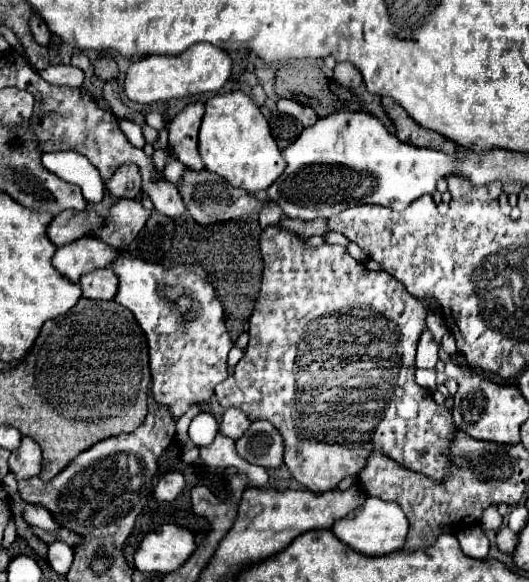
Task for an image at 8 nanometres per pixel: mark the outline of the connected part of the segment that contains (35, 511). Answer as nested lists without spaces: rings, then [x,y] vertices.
[[[24,506],[22,510],[22,516],[26,522],[30,522],[30,526],[40,526],[44,530],[56,530],[58,524],[54,522],[54,518],[50,516],[50,512],[44,508],[44,506]]]

